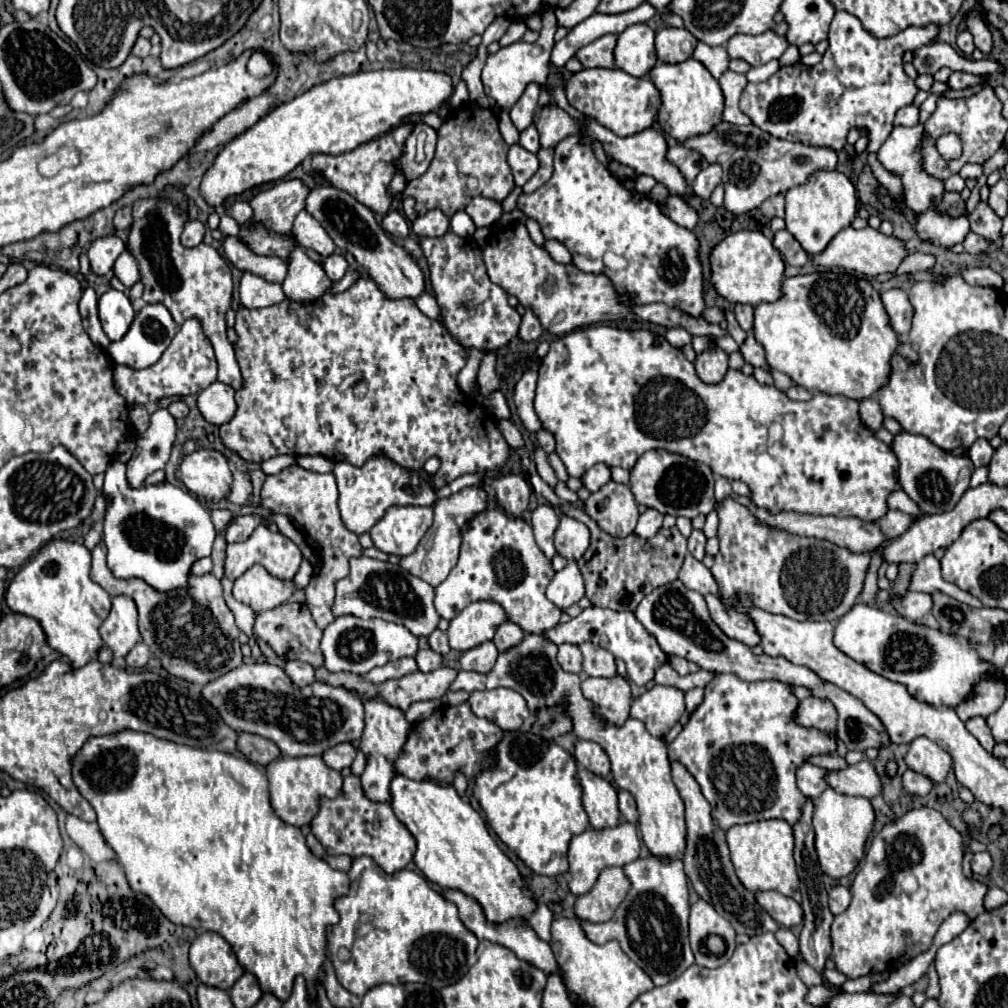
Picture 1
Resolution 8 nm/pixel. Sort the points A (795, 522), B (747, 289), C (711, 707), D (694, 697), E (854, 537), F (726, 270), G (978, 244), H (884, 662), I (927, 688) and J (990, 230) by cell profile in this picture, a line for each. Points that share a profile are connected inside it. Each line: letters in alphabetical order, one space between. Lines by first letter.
A E
B F
C
D
G
H I
J

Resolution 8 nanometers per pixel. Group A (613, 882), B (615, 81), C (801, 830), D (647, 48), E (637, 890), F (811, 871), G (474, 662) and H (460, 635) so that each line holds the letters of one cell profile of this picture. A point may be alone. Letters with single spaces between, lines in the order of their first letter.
A
B
C F
D
E
G
H

